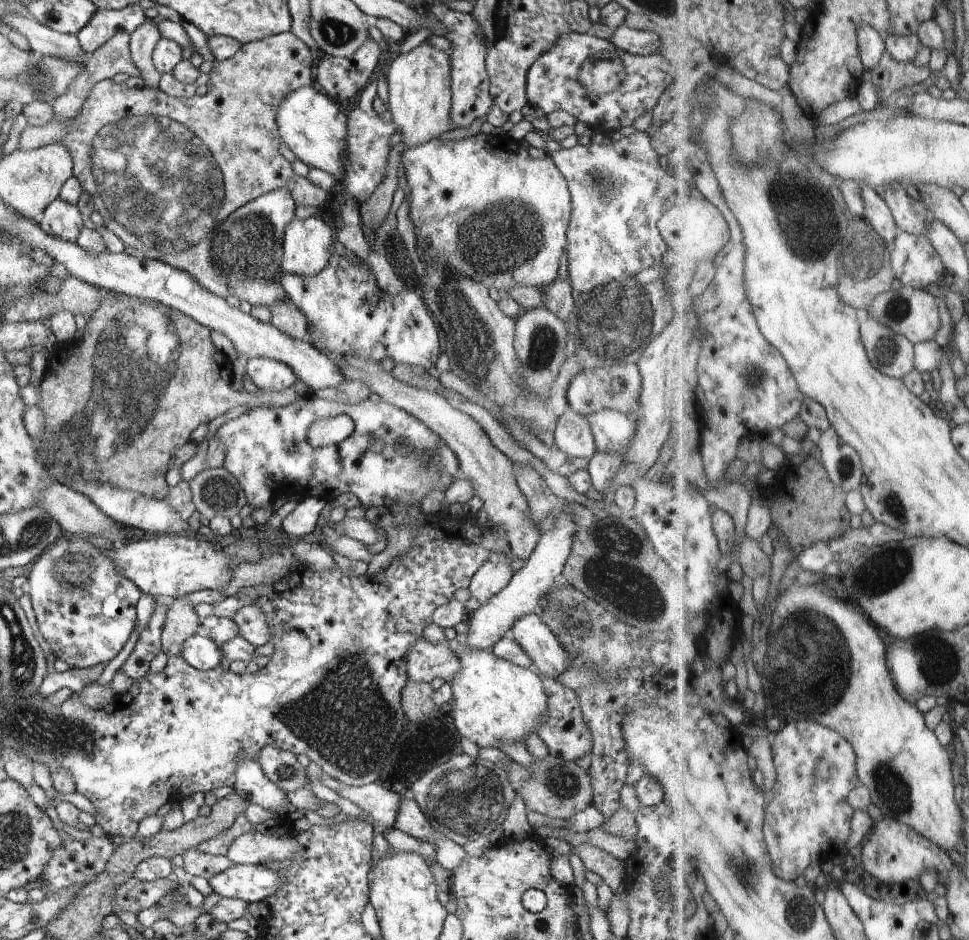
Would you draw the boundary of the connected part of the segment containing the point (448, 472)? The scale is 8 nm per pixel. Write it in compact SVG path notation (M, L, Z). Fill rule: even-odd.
M298 396L294 403L290 403L285 407L254 407L236 419L230 419L221 425L213 435L220 439L226 449L223 467L239 482L245 492L247 503L254 506L255 509L270 509L274 497L282 496L282 492L286 492L286 496L290 496L291 501L298 500L298 496L321 496L321 498L329 501L336 499L343 492L352 492L366 509L372 508L372 506L386 506L389 508L389 505L394 504L407 504L408 507L420 506L421 500L426 496L426 491L422 491L422 482L415 481L417 490L406 491L404 484L408 482L408 478L400 478L402 490L399 490L396 486L398 478L396 478L396 474L392 474L392 470L396 472L396 468L398 468L398 462L396 462L396 458L393 458L393 455L396 455L393 444L394 442L404 444L404 440L406 440L406 454L408 456L406 454L402 456L404 458L402 468L405 468L405 472L411 470L413 479L420 476L418 480L422 480L420 465L427 465L434 489L443 493L458 476L456 471L459 469L459 461L453 451L443 441L436 442L434 450L427 450L426 425L420 419L408 414L404 409L391 405L384 400L375 404L372 400L366 399L358 404L351 405L338 400L320 400L316 396ZM339 414L347 414L352 418L355 424L354 432L337 445L310 448L307 441L309 425L314 421L335 417ZM374 440L385 442L386 448L380 453L373 453L368 448Z

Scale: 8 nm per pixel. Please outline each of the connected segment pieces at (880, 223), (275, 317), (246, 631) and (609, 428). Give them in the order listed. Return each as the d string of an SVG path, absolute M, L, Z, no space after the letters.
M864 185L867 200L867 218L877 231L889 242L895 243L906 232L897 221L894 209L886 198L882 198L874 186Z
M283 299L270 306L269 310L272 314L271 324L291 338L302 340L310 332L306 318L291 301Z
M260 603L247 605L238 610L232 618L239 629L241 635L254 648L263 646L272 641L272 628L269 623L269 616L264 614L260 608Z
M602 409L586 416L598 451L617 452L622 455L634 438L636 423L628 419L624 412L615 409Z

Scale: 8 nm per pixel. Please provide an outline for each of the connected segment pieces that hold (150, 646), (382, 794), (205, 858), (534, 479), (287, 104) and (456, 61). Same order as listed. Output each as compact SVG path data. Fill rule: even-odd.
M157 606L147 628L140 634L134 651L121 667L121 671L135 683L149 673L150 662L161 651L162 628L169 606Z
M379 782L362 787L342 784L338 793L340 797L345 797L360 807L364 816L367 816L373 825L373 836L384 834L389 829L393 829L403 794L386 790Z
M197 848L188 850L183 855L183 858L185 877L203 877L208 882L210 881L210 878L213 878L216 874L233 866L233 863L227 856L204 854L204 852L200 852Z
M523 465L520 469L516 475L517 483L527 498L531 519L538 526L549 515L557 500L536 468Z
M309 85L290 92L284 98L275 120L281 140L288 145L296 159L309 168L320 169L334 176L336 180L342 178L346 168L347 117L339 104Z
M433 4L428 12L441 23L443 30L447 32L444 36L452 43L449 51L451 59L451 112L450 119L454 128L467 128L480 118L486 118L491 109L493 100L489 94L491 80L487 76L485 59L487 48L484 42L484 35L480 25L470 13L460 13L450 9L444 4Z

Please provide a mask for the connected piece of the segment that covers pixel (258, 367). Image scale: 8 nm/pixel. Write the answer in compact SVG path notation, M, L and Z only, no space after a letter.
M260 357L247 360L246 374L264 391L280 392L296 382L291 368L273 359Z

